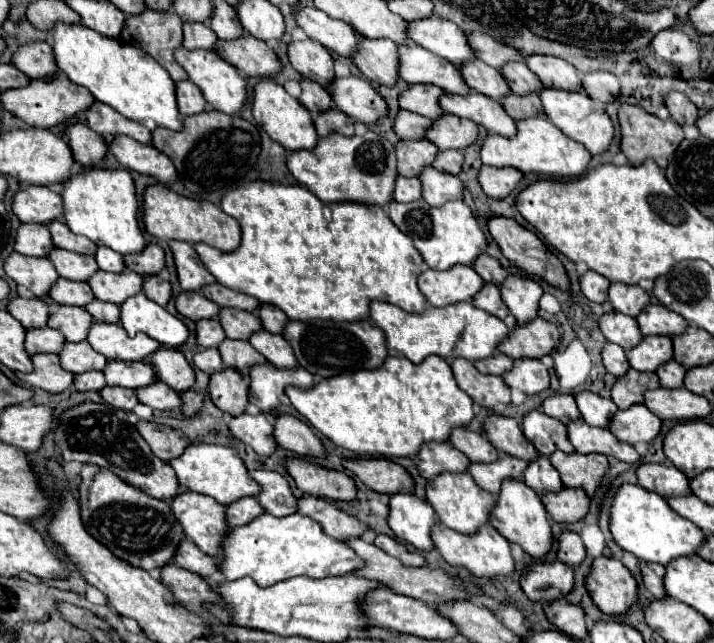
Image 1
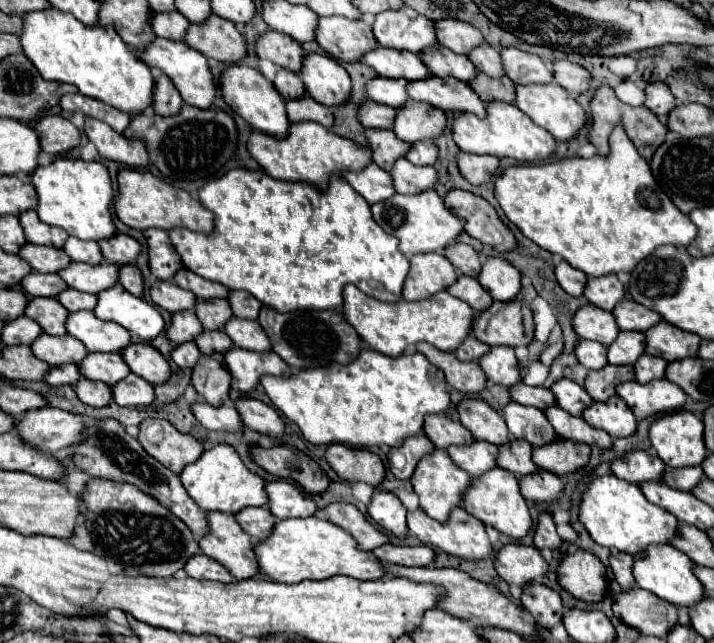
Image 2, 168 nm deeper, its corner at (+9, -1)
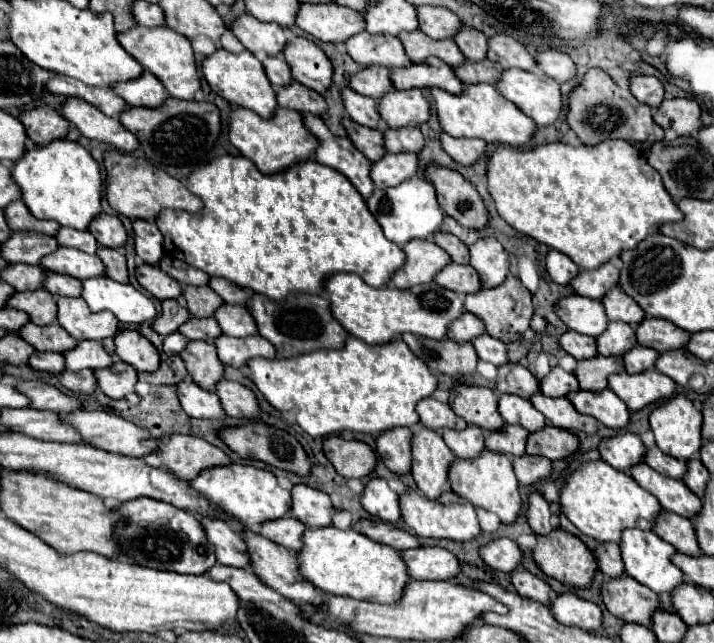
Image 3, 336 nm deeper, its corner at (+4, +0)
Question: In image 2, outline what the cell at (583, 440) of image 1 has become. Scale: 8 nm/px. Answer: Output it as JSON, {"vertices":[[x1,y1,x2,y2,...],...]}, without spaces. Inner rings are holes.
{"vertices":[[548,407,544,413,552,427,558,431,562,439,574,441,574,443,586,443,586,445,598,445,602,449,612,449,612,437,606,431,590,427,582,417,574,417,560,407]]}

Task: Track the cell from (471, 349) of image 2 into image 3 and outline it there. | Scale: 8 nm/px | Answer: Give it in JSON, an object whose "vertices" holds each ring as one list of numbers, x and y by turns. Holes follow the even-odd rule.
{"vertices":[[463,312,457,320,453,320,447,326,447,338,455,340,455,342,471,342,475,336,479,336,483,332,485,332,483,322,479,322,479,318,469,312]]}

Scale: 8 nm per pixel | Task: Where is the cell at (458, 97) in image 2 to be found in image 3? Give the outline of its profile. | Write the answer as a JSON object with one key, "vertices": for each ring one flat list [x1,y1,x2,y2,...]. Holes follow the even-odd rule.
{"vertices":[[425,58,421,64,411,62,407,68,391,68,391,84,397,90,409,90,411,86,421,90,439,86,451,94,459,94,463,90,459,78,455,78,453,70,445,62,439,62,439,58]]}

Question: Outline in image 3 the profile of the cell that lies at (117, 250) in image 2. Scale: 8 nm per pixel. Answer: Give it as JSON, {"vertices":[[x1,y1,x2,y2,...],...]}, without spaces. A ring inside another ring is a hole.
{"vertices":[[103,212,91,220,89,232,95,236,95,240,101,246,107,246,107,248,123,246,127,240,127,232,125,232,121,220,117,216,109,216]]}

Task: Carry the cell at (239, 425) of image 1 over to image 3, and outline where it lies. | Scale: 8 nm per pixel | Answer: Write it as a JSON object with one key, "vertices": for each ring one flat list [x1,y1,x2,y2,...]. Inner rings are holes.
{"vertices":[[179,382,177,384,177,396,179,396,183,410,191,418,211,418,211,420,225,418,223,408,219,408,217,394,203,390,195,382]]}

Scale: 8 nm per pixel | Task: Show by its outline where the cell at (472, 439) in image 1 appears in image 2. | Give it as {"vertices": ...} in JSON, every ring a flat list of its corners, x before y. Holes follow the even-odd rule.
{"vertices":[[430,415,430,419,426,419,426,435,440,449,474,443,470,431,466,431,460,421,452,421,448,415]]}

